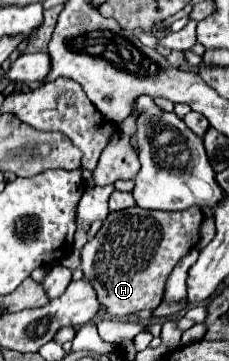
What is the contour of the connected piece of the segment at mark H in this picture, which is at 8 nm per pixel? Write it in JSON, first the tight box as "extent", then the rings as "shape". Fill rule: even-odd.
{"extent":[82,206,202,318],"shape":[[[138,206],[110,212],[102,228],[82,248],[84,278],[96,290],[98,302],[114,318],[138,310],[154,310],[164,296],[164,286],[182,256],[198,242],[202,210],[190,206],[180,212],[142,210]]]}

